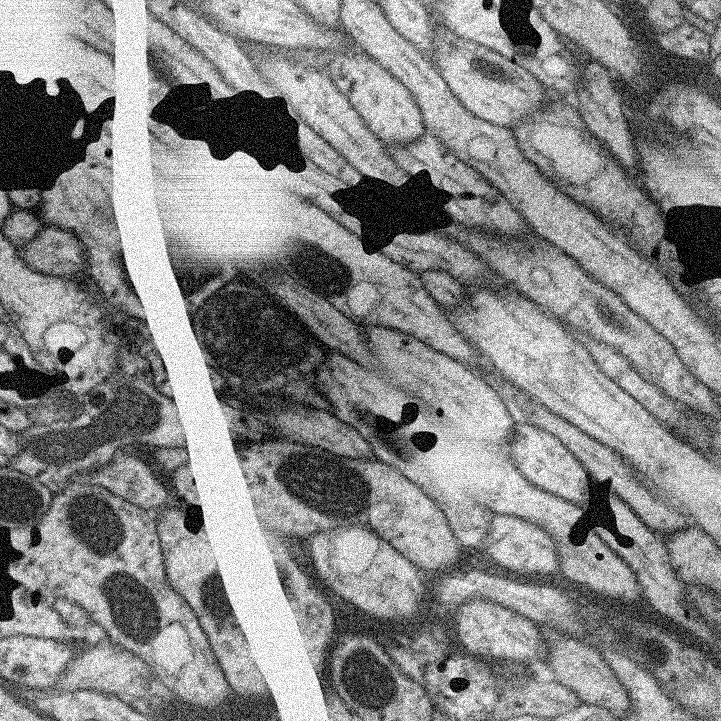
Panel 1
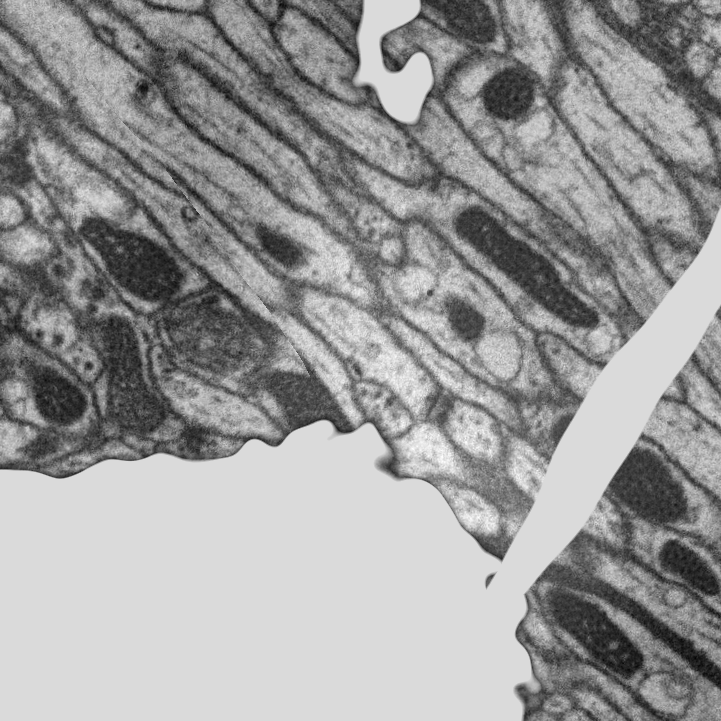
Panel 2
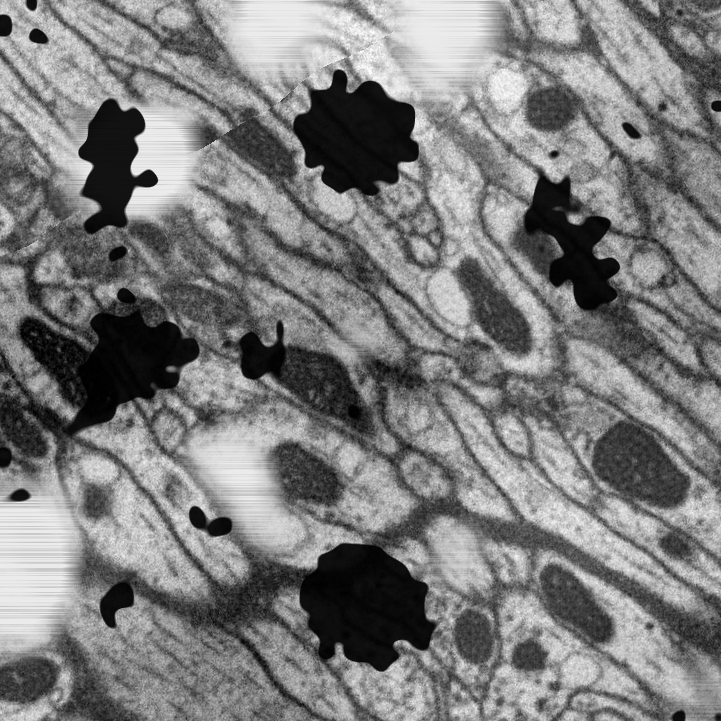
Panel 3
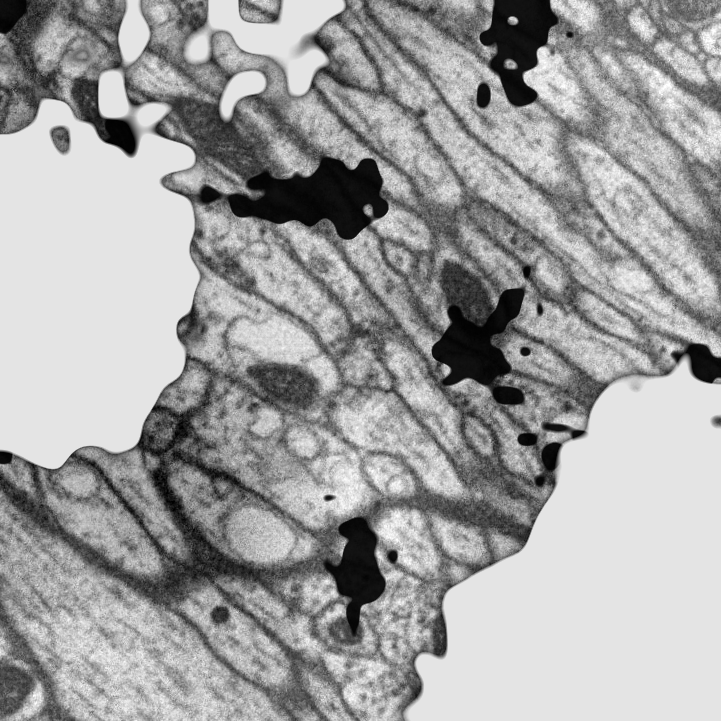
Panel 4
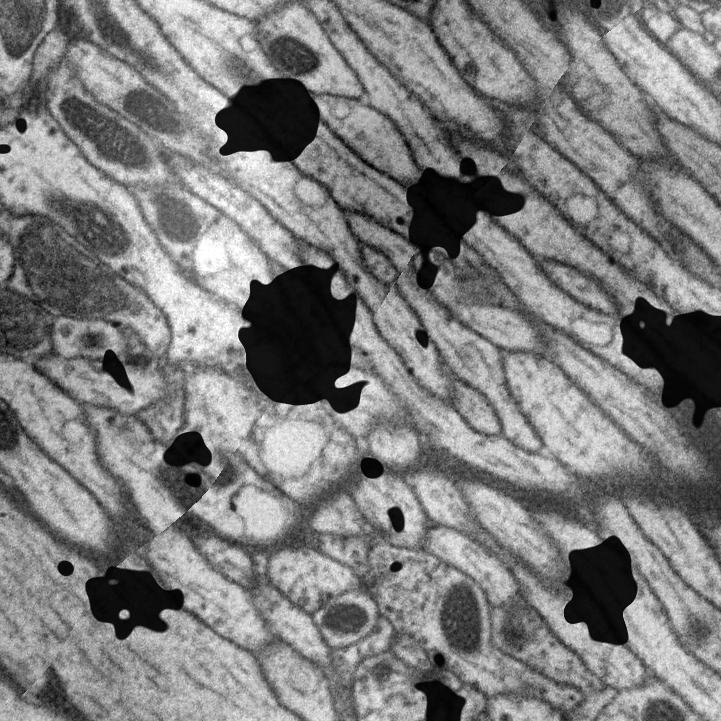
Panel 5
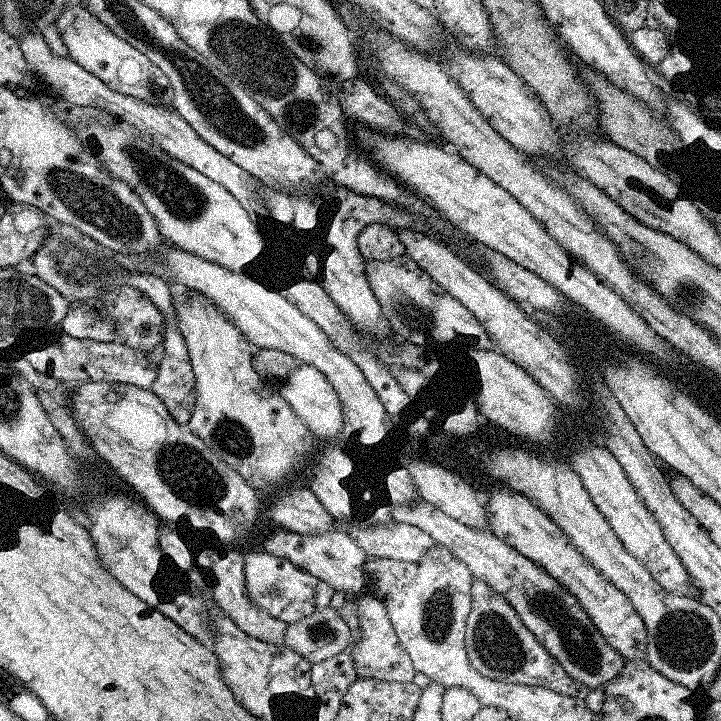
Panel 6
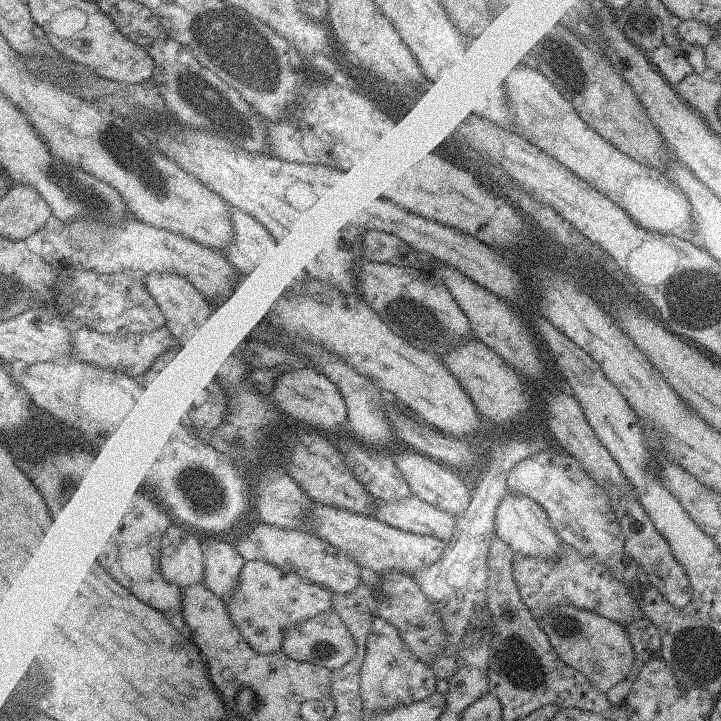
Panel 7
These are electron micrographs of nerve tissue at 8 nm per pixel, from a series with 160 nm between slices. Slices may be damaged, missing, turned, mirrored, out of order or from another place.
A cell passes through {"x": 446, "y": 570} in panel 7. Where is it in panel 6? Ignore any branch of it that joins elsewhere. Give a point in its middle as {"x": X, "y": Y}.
{"x": 429, "y": 602}

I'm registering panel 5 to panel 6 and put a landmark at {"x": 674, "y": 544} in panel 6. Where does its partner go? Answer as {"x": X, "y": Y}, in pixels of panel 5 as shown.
{"x": 686, "y": 531}

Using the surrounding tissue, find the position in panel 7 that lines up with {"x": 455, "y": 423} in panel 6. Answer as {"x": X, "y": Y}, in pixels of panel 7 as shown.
{"x": 475, "y": 439}

